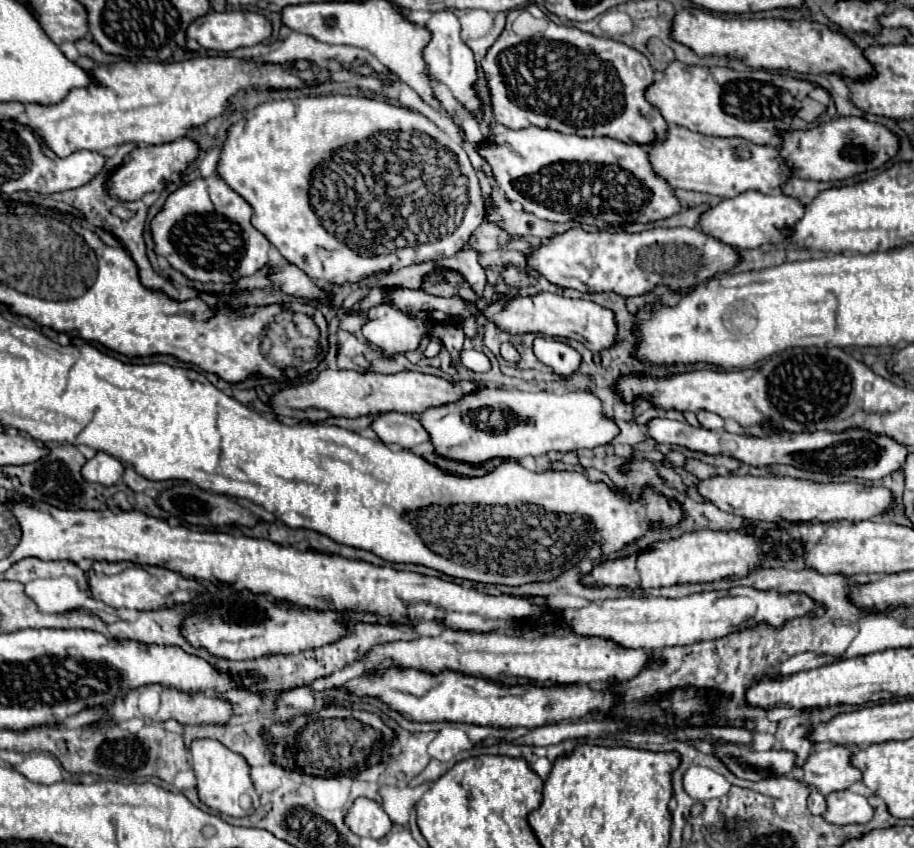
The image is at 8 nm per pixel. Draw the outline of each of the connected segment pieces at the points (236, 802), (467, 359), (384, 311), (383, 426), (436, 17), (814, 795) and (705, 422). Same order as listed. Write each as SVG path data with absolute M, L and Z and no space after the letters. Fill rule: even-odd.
M196 739L190 747L192 763L194 763L194 773L198 779L198 797L204 805L208 805L212 811L230 815L230 817L248 817L250 811L258 807L258 795L254 791L254 785L250 781L250 769L244 757L236 755L228 747L224 747L220 741L214 739ZM248 793L252 797L252 809L244 811L240 807L240 795Z
M462 349L462 365L466 369L472 369L474 373L484 373L490 369L490 361L484 353L478 353L474 349Z
M392 301L374 305L364 315L366 323L362 325L362 335L374 349L380 349L386 359L406 351L416 351L420 341L428 335L424 319L402 313Z
M380 413L372 421L372 431L386 445L398 445L410 449L418 443L428 441L428 433L418 419L406 413Z
M448 9L446 11L438 11L438 13L434 13L430 17L430 21L426 23L426 27L432 33L432 41L424 49L424 59L428 63L430 75L434 79L438 79L442 85L446 85L450 89L450 93L454 95L454 99L464 105L464 109L468 109L476 117L482 117L482 99L478 97L478 91L476 91L478 65L474 61L472 49L460 37L462 27L460 27L458 17L452 11L448 11Z
M814 789L810 791L810 797L808 797L808 811L812 815L822 815L826 811L826 799Z
M698 411L696 417L698 417L700 425L706 427L706 429L722 429L722 427L724 427L724 419L722 419L720 415L716 415L716 413L710 413L710 411Z

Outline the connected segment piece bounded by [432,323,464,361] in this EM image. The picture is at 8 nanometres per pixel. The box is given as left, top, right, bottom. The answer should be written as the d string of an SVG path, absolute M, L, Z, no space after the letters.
M438 323L432 329L432 335L438 337L442 341L442 345L452 353L452 357L458 361L458 353L462 349L462 341L464 341L464 333L460 327L454 327L452 323Z

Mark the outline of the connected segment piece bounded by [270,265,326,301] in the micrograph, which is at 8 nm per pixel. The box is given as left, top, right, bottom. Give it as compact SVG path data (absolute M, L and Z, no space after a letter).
M286 265L284 271L270 271L270 279L278 281L280 289L286 295L294 297L306 297L306 299L320 299L326 301L326 293L320 285L316 285L304 271L300 271L296 265Z

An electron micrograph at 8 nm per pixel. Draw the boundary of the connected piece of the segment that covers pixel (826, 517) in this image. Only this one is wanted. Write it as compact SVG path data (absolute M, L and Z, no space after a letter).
M712 475L698 483L698 493L714 503L718 509L734 513L752 521L768 523L818 523L818 521L866 521L892 503L892 495L884 487L866 487L860 483L814 483L792 477L738 477L738 475Z

